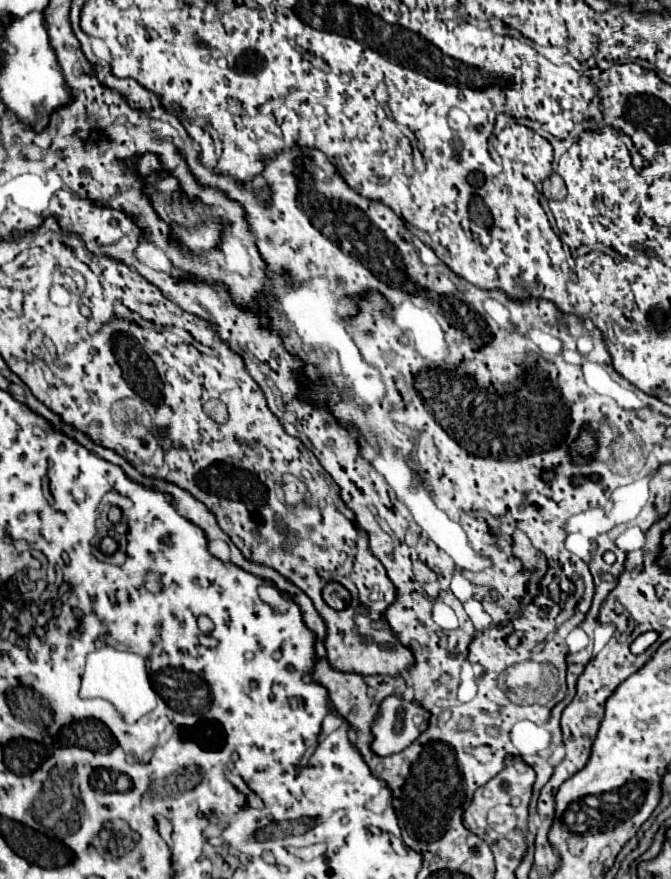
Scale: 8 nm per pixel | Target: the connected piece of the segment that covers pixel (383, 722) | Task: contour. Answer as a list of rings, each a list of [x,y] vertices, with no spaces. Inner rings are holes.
[[[399,696],[385,698],[379,704],[379,714],[371,726],[371,750],[377,756],[393,756],[407,748],[427,726],[427,712],[415,702],[405,702]]]

